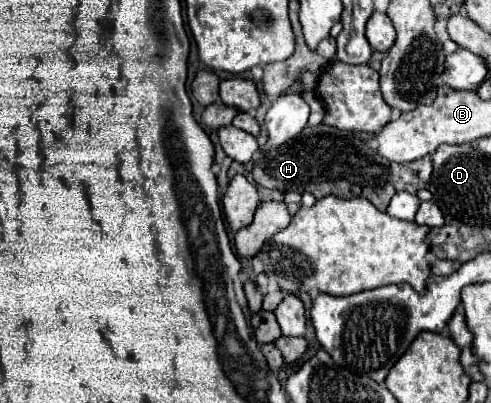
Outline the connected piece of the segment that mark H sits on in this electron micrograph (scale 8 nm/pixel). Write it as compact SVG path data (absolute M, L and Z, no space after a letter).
M307 126L297 138L293 138L291 142L283 144L281 148L273 148L267 154L263 154L263 158L253 166L253 180L263 186L263 188L275 188L281 192L311 192L315 198L325 198L325 196L337 196L337 198L355 198L355 196L363 196L369 202L373 202L379 210L385 210L391 196L399 190L405 190L409 194L417 194L417 182L421 188L427 188L429 178L431 178L433 166L431 166L431 158L425 156L421 160L409 162L409 164L393 164L389 160L385 160L377 150L373 150L373 146L369 146L365 140L361 140L359 136L351 134L351 132L341 132L333 126Z

